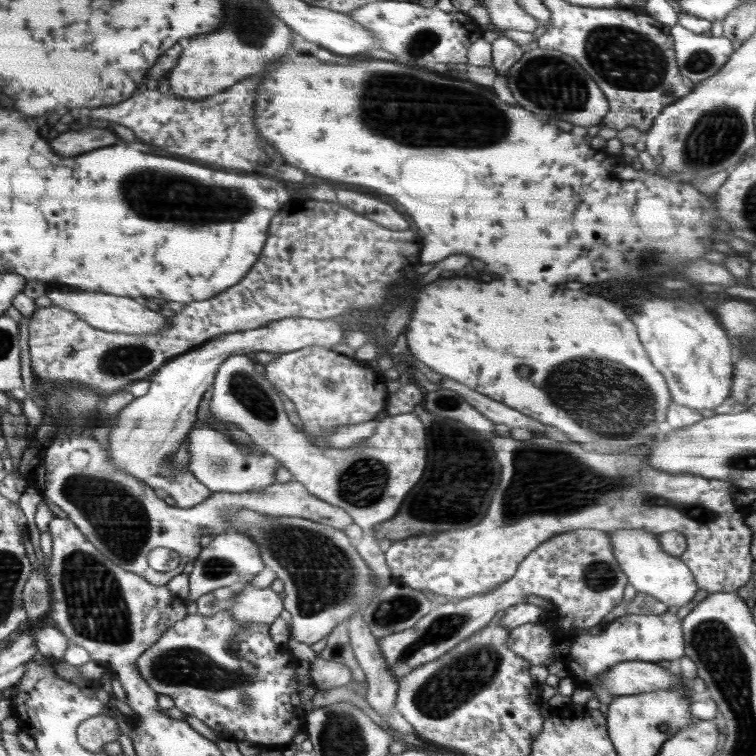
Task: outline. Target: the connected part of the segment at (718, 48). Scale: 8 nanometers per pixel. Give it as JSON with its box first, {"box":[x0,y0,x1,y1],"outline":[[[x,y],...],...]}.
{"box":[672,23,734,82],"outline":[[[678,23],[672,26],[679,71],[692,82],[706,81],[718,73],[732,58],[734,46],[726,36],[696,34]]]}

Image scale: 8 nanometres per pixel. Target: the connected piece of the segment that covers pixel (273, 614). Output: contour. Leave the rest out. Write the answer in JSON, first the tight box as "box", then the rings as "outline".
{"box":[226,583,283,625],"outline":[[[249,583],[239,586],[238,594],[226,605],[238,623],[250,621],[271,625],[283,610],[279,593],[270,587],[256,588]]]}

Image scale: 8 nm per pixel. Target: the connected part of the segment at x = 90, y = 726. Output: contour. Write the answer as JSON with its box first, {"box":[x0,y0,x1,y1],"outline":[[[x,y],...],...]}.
{"box":[78,714,120,753],"outline":[[[99,714],[87,718],[78,728],[78,741],[86,750],[94,753],[102,752],[108,742],[118,740],[120,729],[116,719]]]}

